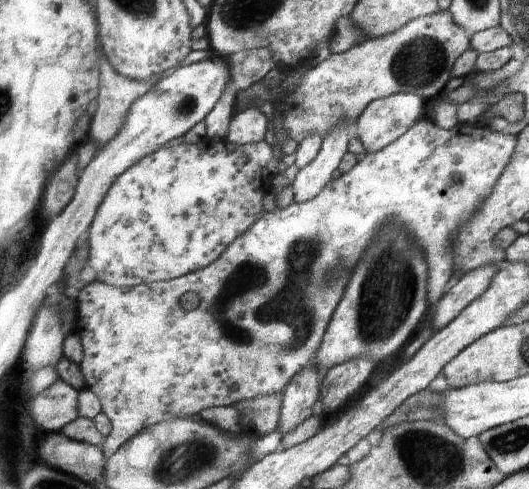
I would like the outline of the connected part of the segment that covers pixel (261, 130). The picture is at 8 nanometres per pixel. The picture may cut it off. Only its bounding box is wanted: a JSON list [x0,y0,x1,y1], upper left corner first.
[227,106,269,145]

